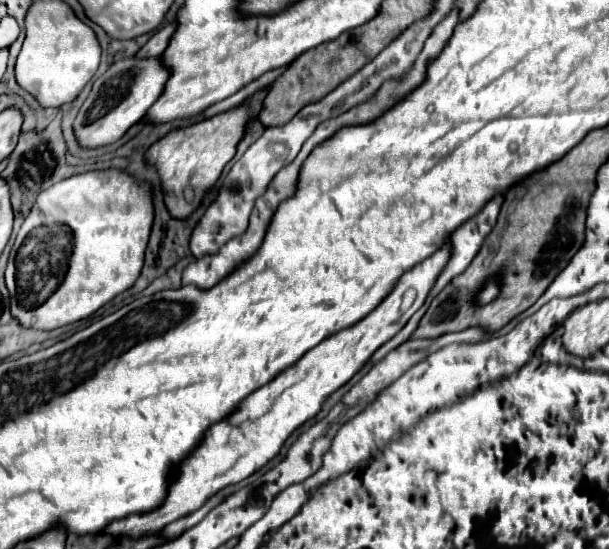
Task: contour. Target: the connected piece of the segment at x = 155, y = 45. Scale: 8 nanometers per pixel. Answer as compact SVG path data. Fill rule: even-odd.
M170 22L164 28L156 30L152 34L152 38L140 48L140 52L136 56L160 56L166 50L166 46L168 46L174 30L176 30L176 22Z

